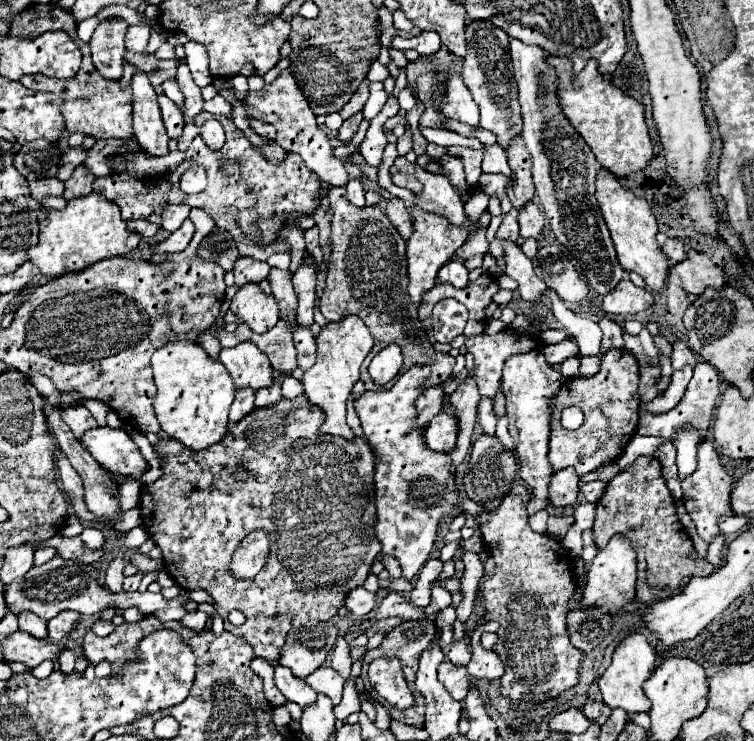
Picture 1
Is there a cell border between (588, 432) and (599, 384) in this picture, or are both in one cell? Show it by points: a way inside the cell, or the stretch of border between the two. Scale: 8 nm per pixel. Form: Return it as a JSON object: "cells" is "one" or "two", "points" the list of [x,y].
{"cells":"one","points":[[586,407]]}

